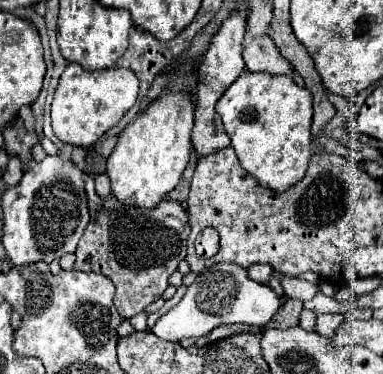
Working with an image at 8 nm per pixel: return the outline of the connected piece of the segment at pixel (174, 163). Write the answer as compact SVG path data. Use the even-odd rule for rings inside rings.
M185 90L165 92L155 98L135 120L119 134L119 140L107 158L107 174L111 178L111 190L117 200L131 206L155 206L167 192L171 192L189 162L191 152L191 128L195 124L195 102Z

